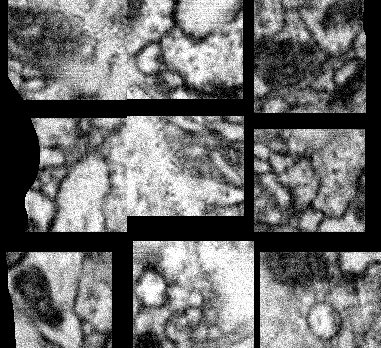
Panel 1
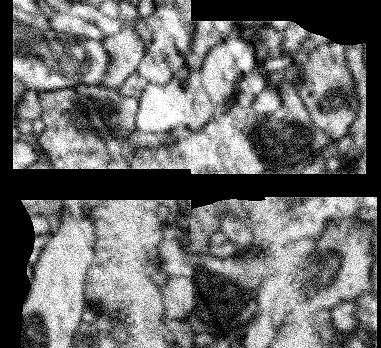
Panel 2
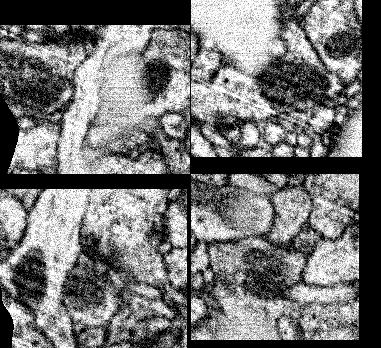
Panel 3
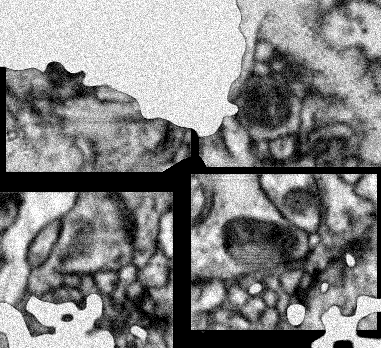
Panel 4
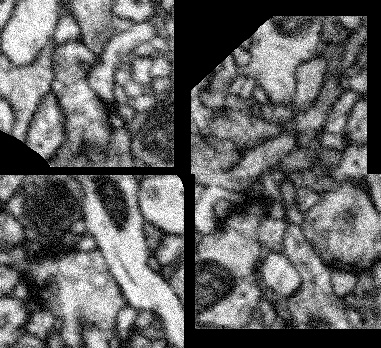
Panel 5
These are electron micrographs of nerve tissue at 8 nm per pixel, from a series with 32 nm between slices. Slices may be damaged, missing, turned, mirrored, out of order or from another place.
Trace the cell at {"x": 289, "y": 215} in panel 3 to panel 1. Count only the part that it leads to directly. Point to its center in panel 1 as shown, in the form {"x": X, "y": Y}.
{"x": 302, "y": 177}

